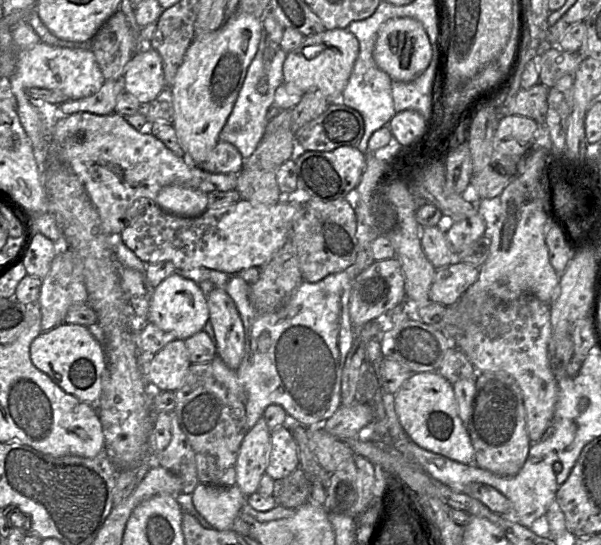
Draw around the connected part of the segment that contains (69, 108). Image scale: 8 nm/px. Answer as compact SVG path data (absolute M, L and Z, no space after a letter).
M123 76L118 80L106 80L101 89L88 97L67 100L59 105L59 114L68 116L78 112L97 115L114 113L117 99L124 92Z

